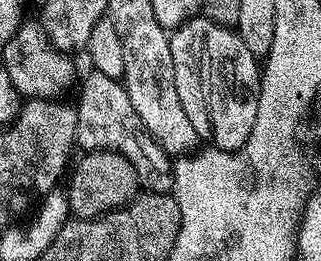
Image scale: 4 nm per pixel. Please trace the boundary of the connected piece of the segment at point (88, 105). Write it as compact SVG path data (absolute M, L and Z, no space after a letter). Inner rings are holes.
M92 69L90 71L91 75L88 76L87 79L82 82L78 87L79 90L79 102L77 101L77 105L75 106L75 146L83 152L90 152L92 150L112 150L113 152L117 152L121 156L125 156L125 160L129 160L129 164L133 164L133 172L137 172L137 180L139 181L140 187L144 191L153 193L153 194L165 194L168 193L172 189L173 186L173 162L169 157L167 151L163 150L155 143L155 138L151 135L145 127L141 124L141 116L137 116L137 111L133 109L133 103L129 101L129 96L127 95L127 89L123 87L122 81L118 78L110 78L109 76L105 76L102 72L96 69Z

